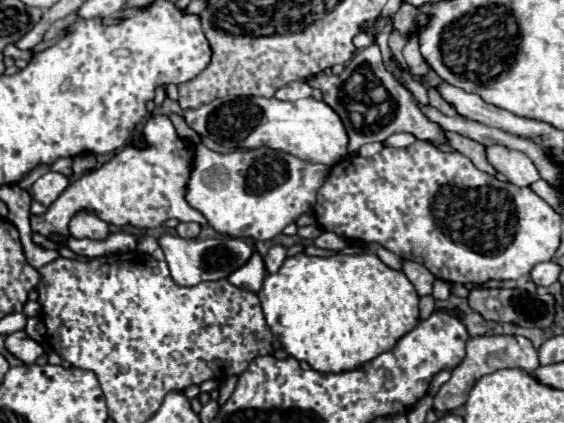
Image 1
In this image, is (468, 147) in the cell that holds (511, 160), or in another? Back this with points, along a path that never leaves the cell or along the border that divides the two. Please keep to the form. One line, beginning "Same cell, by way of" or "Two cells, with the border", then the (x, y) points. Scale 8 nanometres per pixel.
Two cells, with the border (485, 147), (486, 158), (488, 159), (488, 162), (497, 170), (497, 173)

